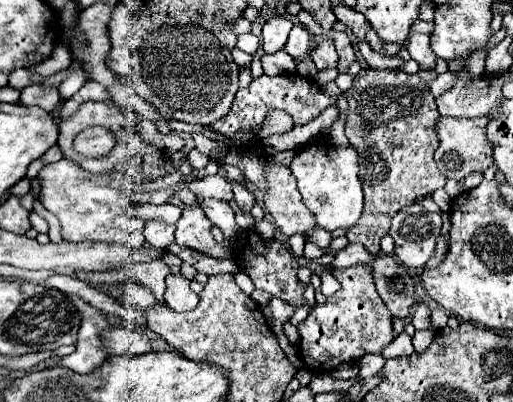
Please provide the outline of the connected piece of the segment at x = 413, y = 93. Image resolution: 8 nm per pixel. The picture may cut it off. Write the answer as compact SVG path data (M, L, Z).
M362 69L352 87L344 93L350 113L346 117L346 137L358 151L360 181L364 189L362 217L346 233L350 243L364 243L372 253L380 253L380 239L388 233L392 217L416 203L418 197L442 189L446 177L438 171L434 151L438 147L436 123L440 113L430 87L418 73L408 75L396 69Z

